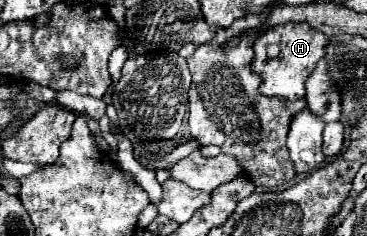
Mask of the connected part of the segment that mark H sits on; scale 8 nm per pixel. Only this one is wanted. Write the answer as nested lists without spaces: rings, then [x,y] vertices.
[[[286,23],[278,27],[270,27],[254,41],[254,59],[252,59],[252,71],[262,77],[262,83],[258,87],[260,95],[270,97],[284,97],[284,99],[300,99],[304,97],[304,83],[310,77],[310,73],[316,69],[316,63],[324,55],[326,35],[320,31],[314,31],[308,23]]]

